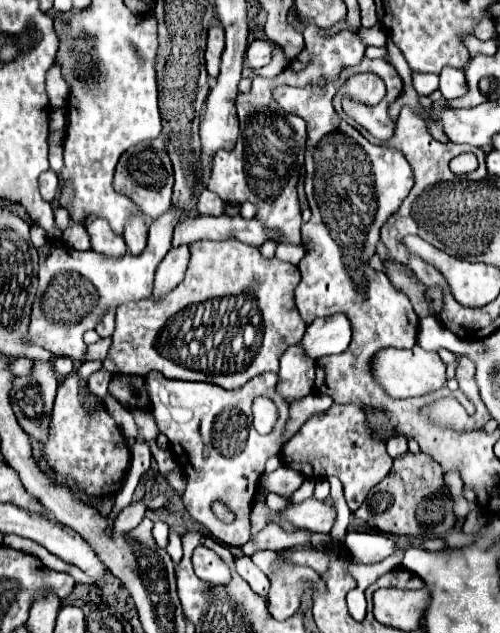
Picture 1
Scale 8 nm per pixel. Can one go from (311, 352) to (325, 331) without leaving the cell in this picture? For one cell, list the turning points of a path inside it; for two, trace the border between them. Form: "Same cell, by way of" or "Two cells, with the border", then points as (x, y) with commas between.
Same cell, by way of (320, 342)

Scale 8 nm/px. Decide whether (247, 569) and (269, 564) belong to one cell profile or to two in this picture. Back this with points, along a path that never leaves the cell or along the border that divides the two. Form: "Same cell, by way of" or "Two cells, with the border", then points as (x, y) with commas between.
Two cells, with the border (251, 557), (260, 567), (260, 570), (269, 578), (270, 587), (266, 600)

